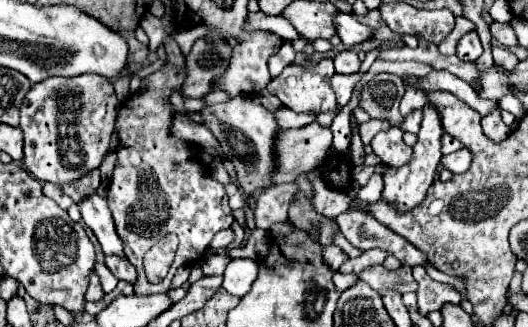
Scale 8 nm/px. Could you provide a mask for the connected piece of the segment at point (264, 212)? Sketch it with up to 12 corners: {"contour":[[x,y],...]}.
{"contour":[[295,184],[271,186],[255,204],[257,228],[287,220]]}

